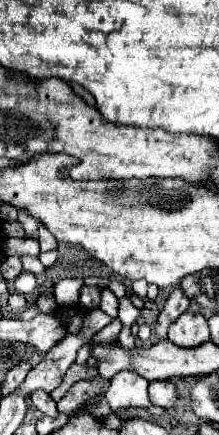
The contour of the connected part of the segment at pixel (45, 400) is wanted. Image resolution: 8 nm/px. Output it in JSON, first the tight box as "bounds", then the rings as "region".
{"bounds":[30,391,58,417],"region":[[[34,391],[34,393],[30,395],[30,399],[32,399],[34,407],[36,407],[38,411],[42,411],[44,415],[48,415],[48,417],[56,417],[56,415],[58,415],[56,403],[52,401],[52,397],[50,397],[46,391]]]}

